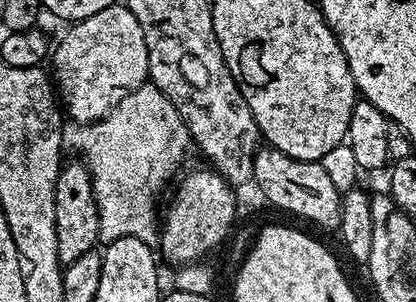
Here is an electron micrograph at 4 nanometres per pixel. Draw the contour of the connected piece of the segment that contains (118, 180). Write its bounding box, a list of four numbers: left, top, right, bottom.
[64,81,190,245]

